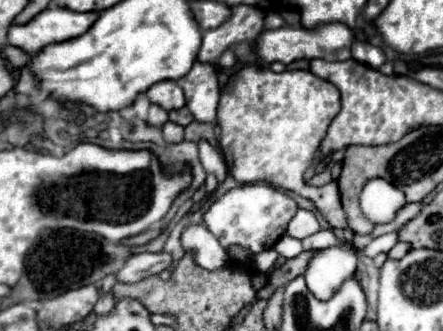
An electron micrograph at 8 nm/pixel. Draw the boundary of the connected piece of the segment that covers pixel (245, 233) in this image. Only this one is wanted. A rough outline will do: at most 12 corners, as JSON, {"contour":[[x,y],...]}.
{"contour":[[266,183],[212,203],[204,223],[224,249],[270,249],[300,207]]}

